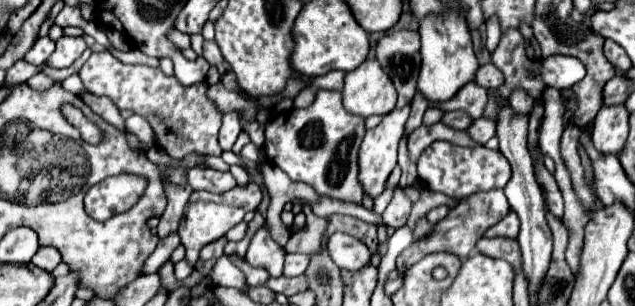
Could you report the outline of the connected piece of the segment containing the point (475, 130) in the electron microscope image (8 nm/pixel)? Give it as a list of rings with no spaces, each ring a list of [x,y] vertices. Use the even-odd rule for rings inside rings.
[[[480,118],[474,120],[474,124],[466,130],[470,134],[470,138],[474,138],[480,144],[486,144],[494,134],[496,134],[496,122],[488,120],[488,118]]]

